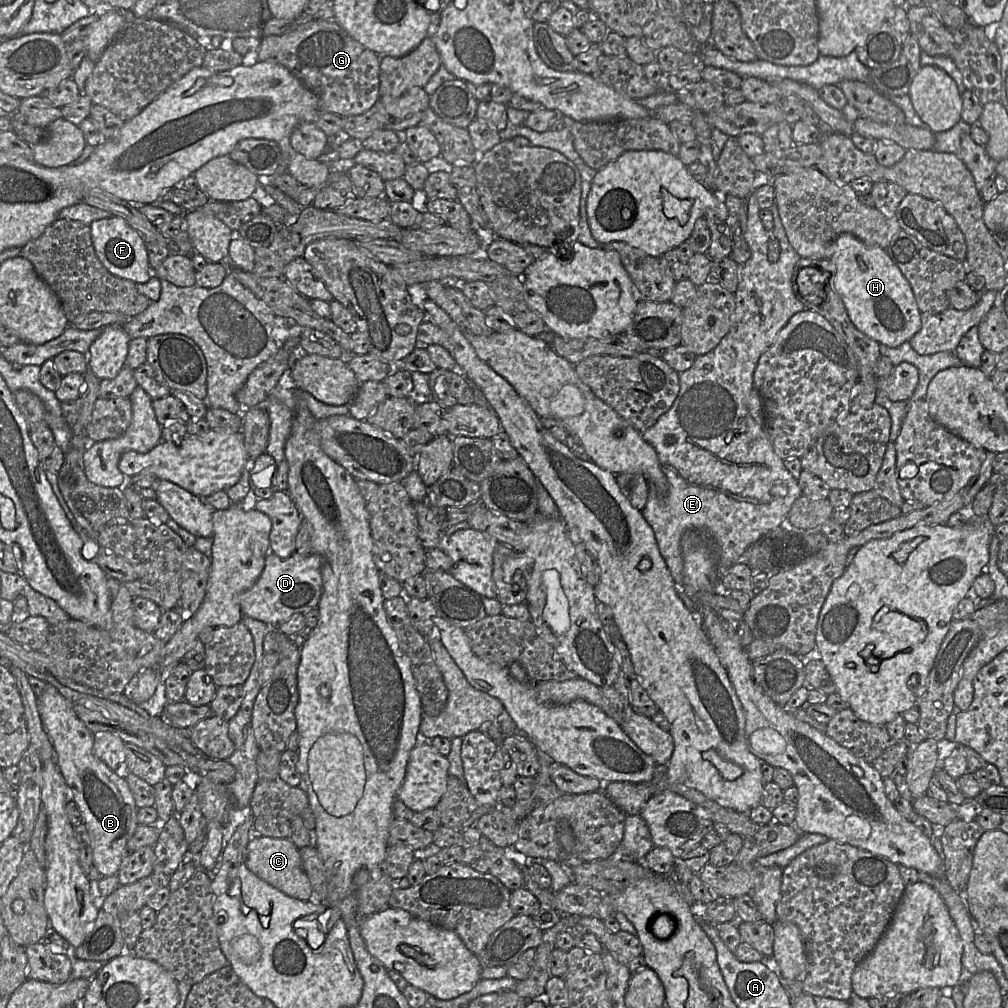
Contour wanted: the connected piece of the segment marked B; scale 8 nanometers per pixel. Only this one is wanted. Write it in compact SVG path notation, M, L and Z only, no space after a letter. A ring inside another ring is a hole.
M54 686L37 698L43 725L52 740L55 761L83 816L93 849L94 864L100 876L117 875L129 855L127 842L138 826L137 806L123 777L115 773L93 751L94 733L77 717L74 703L65 698Z

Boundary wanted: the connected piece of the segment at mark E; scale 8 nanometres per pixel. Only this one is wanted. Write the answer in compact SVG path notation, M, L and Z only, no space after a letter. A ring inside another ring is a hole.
M751 191L744 233L751 257L740 266L738 287L734 293L734 323L730 332L712 351L696 356L693 365L679 373L680 389L671 408L642 434L642 438L655 449L661 464L671 467L665 470L665 491L649 483L648 500L641 512L654 531L660 553L679 588L680 596L684 591L684 540L693 537L709 544L718 561L718 573L722 574L743 559L752 544L786 525L789 511L796 499L803 494L797 480L785 468L784 459L773 451L764 423L749 412L749 396L756 390L754 371L760 355L789 318L806 309L805 304L797 298L793 285L795 266L801 257L788 241L775 203L769 209L774 221L771 231L763 226L760 210L755 191ZM772 235L780 246L780 256L776 262L771 262L768 258L768 243Z

